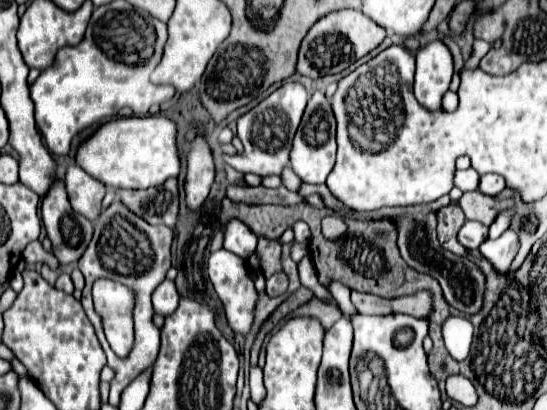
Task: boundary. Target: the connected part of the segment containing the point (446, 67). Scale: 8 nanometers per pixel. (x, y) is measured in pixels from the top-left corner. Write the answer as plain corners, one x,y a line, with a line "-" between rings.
433,40
417,50
415,98
429,110
441,110
441,98
453,76
453,56
441,40

